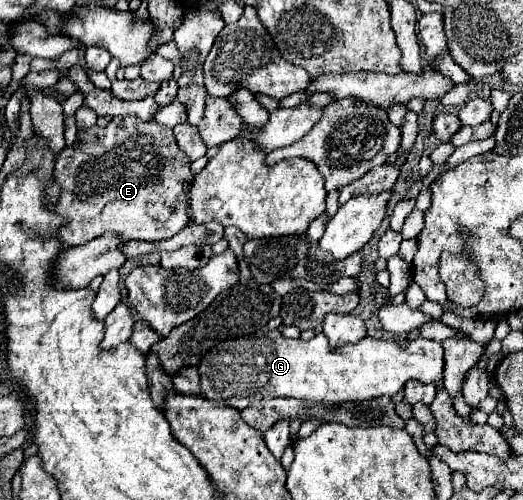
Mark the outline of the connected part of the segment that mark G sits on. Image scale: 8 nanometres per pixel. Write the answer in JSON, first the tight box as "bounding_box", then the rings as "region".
{"bounding_box":[198,329,444,409],"region":[[[278,329],[264,331],[262,335],[252,337],[236,337],[222,341],[212,347],[198,365],[200,373],[200,393],[206,399],[218,401],[228,399],[232,407],[244,409],[252,397],[256,399],[272,399],[272,397],[294,397],[306,401],[326,401],[326,403],[350,403],[350,401],[368,401],[382,395],[396,395],[406,381],[418,379],[422,383],[436,383],[442,379],[444,359],[442,359],[442,343],[430,339],[416,339],[406,343],[404,349],[398,347],[398,339],[372,339],[364,337],[360,343],[348,343],[340,349],[330,349],[330,343],[324,333],[314,335],[310,341],[302,339],[286,339]]]}

